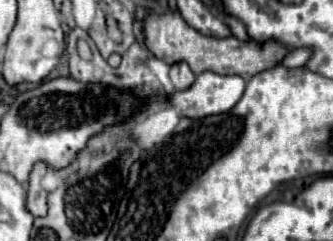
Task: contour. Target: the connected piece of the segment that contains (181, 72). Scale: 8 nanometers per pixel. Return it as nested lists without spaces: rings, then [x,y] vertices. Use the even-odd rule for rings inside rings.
[[[175,62],[175,64],[171,64],[171,82],[173,82],[175,90],[189,88],[193,84],[193,80],[195,80],[195,74],[187,66],[187,62]]]

